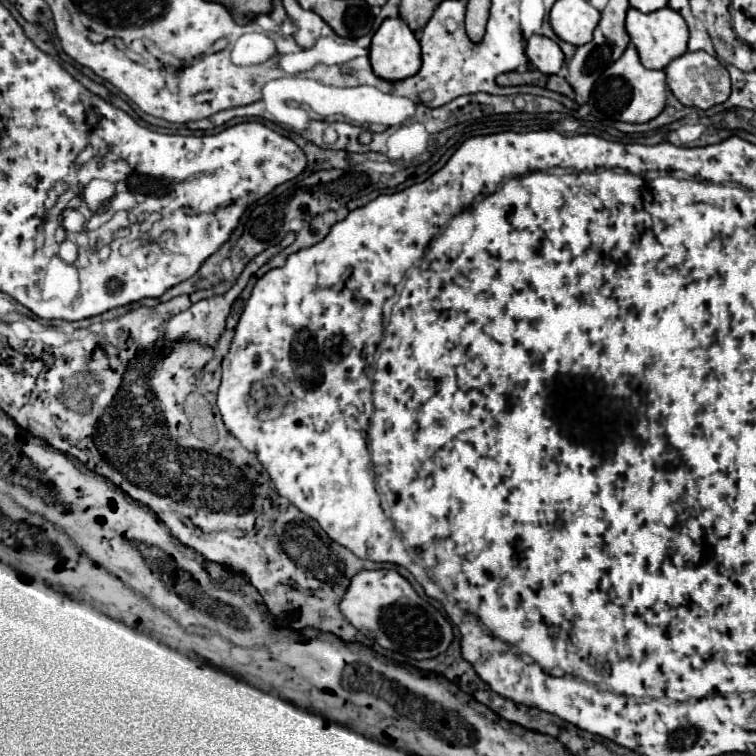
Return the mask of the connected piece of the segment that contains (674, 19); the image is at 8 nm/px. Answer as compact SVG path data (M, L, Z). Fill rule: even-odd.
M663 7L653 13L641 13L637 9L629 9L627 11L627 33L639 51L643 67L647 69L665 69L673 59L687 53L689 27L685 19L671 7Z

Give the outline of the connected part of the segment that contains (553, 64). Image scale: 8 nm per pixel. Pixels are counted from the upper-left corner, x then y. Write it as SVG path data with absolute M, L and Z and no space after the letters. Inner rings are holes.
M533 35L525 43L525 53L529 61L545 75L557 75L565 63L565 55L561 47L555 41L541 35Z

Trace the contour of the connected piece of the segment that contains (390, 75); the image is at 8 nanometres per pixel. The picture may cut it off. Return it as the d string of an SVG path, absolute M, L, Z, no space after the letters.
M385 19L373 35L369 59L381 79L407 79L421 69L421 45L403 19Z

